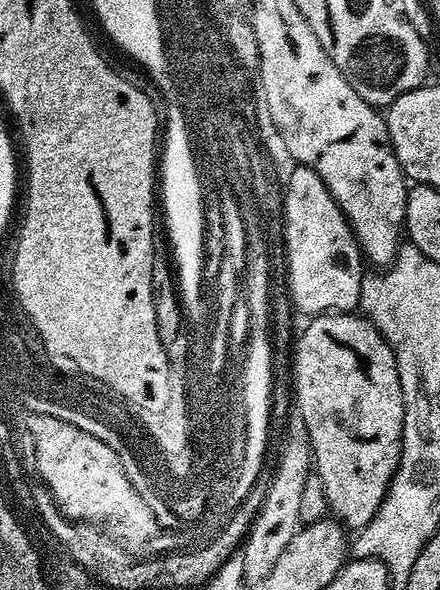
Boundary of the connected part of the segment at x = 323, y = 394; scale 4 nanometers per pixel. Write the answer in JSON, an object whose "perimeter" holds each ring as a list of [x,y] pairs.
{"perimeter":[[[325,313],[321,317],[315,317],[306,331],[301,331],[293,351],[293,391],[296,393],[296,410],[307,424],[313,446],[313,465],[316,474],[322,477],[322,490],[326,493],[326,502],[334,509],[333,517],[347,531],[361,532],[372,524],[372,520],[380,512],[384,500],[390,495],[390,486],[394,483],[394,477],[398,475],[398,466],[402,462],[402,437],[404,436],[404,392],[400,384],[400,372],[394,359],[394,350],[390,343],[383,338],[374,323],[357,313]]]}

